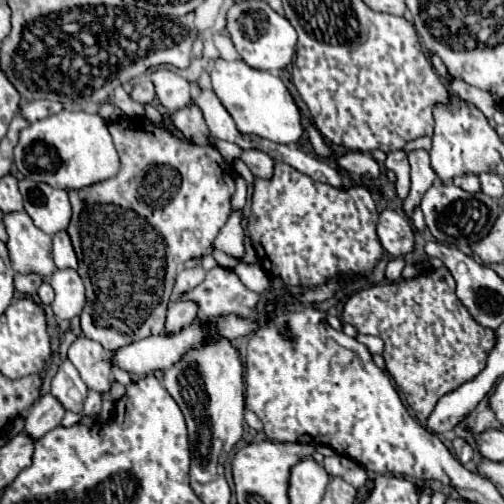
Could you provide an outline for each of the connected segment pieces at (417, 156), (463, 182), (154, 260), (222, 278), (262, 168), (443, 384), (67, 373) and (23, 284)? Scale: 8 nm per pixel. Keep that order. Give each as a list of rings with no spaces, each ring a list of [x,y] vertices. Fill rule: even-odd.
[[[417,149],[409,153],[409,163],[411,163],[411,191],[409,197],[405,199],[405,213],[411,215],[413,207],[421,203],[423,193],[435,183],[437,175],[433,173],[431,165],[429,165],[429,153],[425,149]]]
[[[461,175],[461,177],[455,177],[455,179],[453,179],[453,185],[461,187],[461,189],[467,191],[467,193],[477,193],[477,191],[481,189],[477,175]]]
[[[121,117],[109,123],[109,133],[119,153],[121,169],[107,181],[69,191],[73,217],[67,233],[79,259],[77,273],[87,289],[87,303],[81,313],[83,333],[99,341],[103,349],[113,351],[165,329],[165,311],[175,285],[175,271],[187,259],[211,253],[213,239],[231,213],[235,179],[231,165],[225,163],[215,147],[199,147],[179,139],[167,127],[155,125],[147,117]]]
[[[213,267],[207,271],[205,281],[183,299],[193,299],[199,303],[199,321],[209,321],[221,313],[239,313],[243,317],[253,315],[257,309],[259,295],[249,291],[235,271],[225,267]]]
[[[259,149],[243,151],[241,161],[251,169],[251,173],[255,177],[269,177],[269,173],[273,173],[273,165],[275,165],[275,161],[267,153],[263,153]]]
[[[441,267],[427,275],[417,275],[409,281],[401,279],[397,283],[371,285],[353,293],[341,313],[345,323],[351,323],[357,333],[381,337],[385,343],[383,359],[389,375],[397,383],[399,391],[405,395],[409,407],[413,409],[417,421],[423,425],[429,413],[435,409],[437,401],[449,393],[449,389],[457,389],[465,381],[471,381],[485,367],[485,353],[493,347],[493,331],[489,327],[479,325],[467,307],[455,295],[455,279],[449,269]]]
[[[65,359],[57,371],[57,375],[51,381],[51,395],[65,407],[65,411],[81,413],[83,401],[87,397],[87,385],[81,381],[77,369],[69,365],[69,359]]]
[[[21,273],[15,275],[15,291],[23,297],[33,297],[41,283],[43,283],[43,277],[37,277],[37,275],[21,275]]]

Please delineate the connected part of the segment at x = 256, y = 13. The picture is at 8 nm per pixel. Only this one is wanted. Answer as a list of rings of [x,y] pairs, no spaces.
[[[243,1],[237,3],[229,15],[229,33],[233,39],[233,45],[237,47],[239,55],[243,61],[259,71],[281,71],[285,69],[295,53],[295,43],[297,43],[297,33],[291,27],[291,23],[277,15],[265,1]]]

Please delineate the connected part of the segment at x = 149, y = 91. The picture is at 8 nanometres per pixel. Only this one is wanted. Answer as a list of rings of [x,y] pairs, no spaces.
[[[143,79],[141,83],[133,85],[133,89],[131,89],[131,99],[137,101],[137,103],[153,103],[153,99],[155,99],[153,83],[151,83],[149,79]]]

